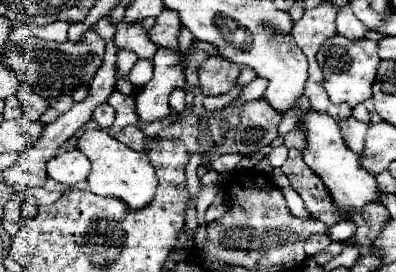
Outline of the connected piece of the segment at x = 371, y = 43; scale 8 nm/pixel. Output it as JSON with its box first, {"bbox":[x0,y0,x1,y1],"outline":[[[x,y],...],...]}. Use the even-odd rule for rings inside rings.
{"bbox":[318,36,380,106],"outline":[[[332,36],[328,38],[320,52],[318,52],[318,64],[324,70],[324,88],[332,102],[348,102],[350,106],[356,106],[372,96],[372,84],[380,66],[378,56],[378,42],[376,40],[348,40],[344,36]]]}

